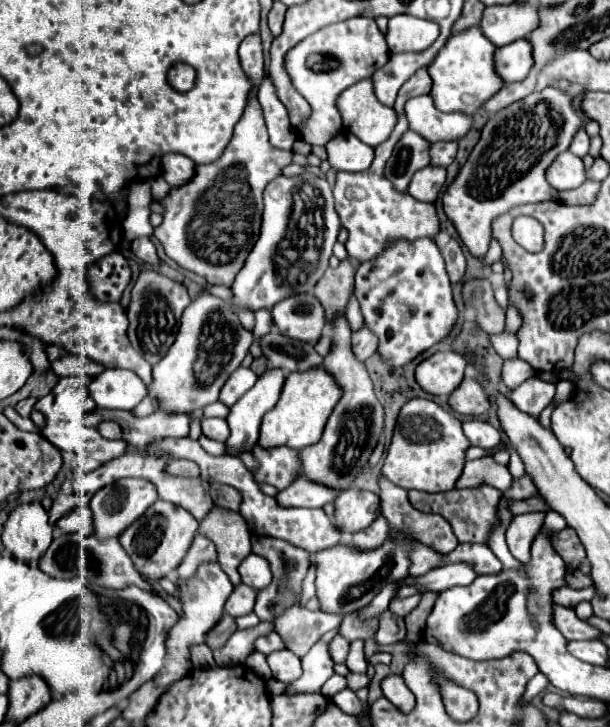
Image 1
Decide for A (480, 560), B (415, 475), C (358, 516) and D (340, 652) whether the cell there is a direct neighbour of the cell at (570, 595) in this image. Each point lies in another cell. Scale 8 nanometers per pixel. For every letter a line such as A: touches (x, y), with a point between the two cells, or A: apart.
A: apart
B: apart
C: apart
D: apart

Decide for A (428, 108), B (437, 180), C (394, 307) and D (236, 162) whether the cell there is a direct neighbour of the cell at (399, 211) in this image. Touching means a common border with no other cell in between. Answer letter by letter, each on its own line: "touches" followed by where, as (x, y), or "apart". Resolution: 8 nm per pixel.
A: touches (407, 120)
B: touches (417, 199)
C: touches (397, 240)
D: apart

